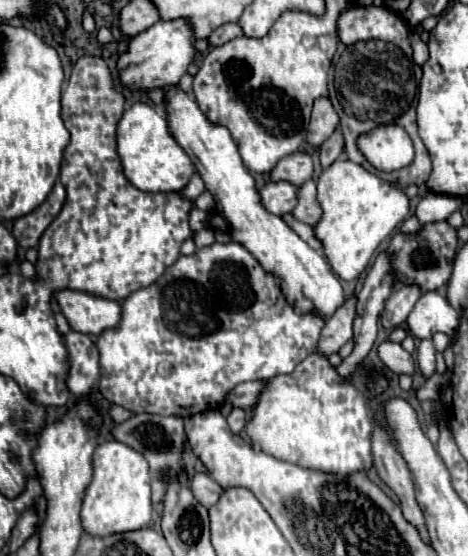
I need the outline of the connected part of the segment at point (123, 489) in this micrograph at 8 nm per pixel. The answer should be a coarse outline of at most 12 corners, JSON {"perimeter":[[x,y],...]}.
{"perimeter":[[105,441],[93,457],[81,521],[89,535],[151,519],[145,457]]}

